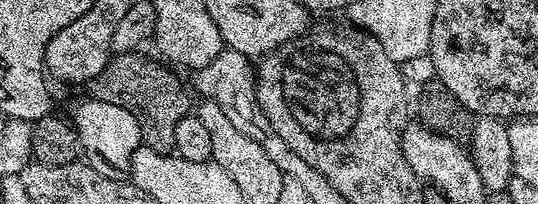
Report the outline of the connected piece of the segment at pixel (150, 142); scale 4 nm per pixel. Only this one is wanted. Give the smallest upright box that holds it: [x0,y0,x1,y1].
[86,51,193,154]

